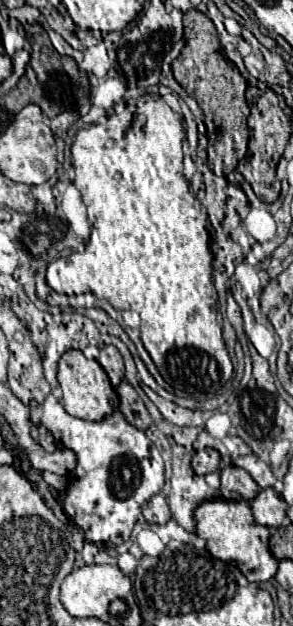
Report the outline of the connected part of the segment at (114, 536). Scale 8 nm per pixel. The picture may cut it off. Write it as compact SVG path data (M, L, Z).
M47 395L41 405L41 425L77 457L77 467L63 499L63 511L83 529L85 541L95 545L125 543L145 501L163 489L163 459L157 447L143 431L129 425L121 411L115 409L101 421L83 421L71 417L55 395Z

